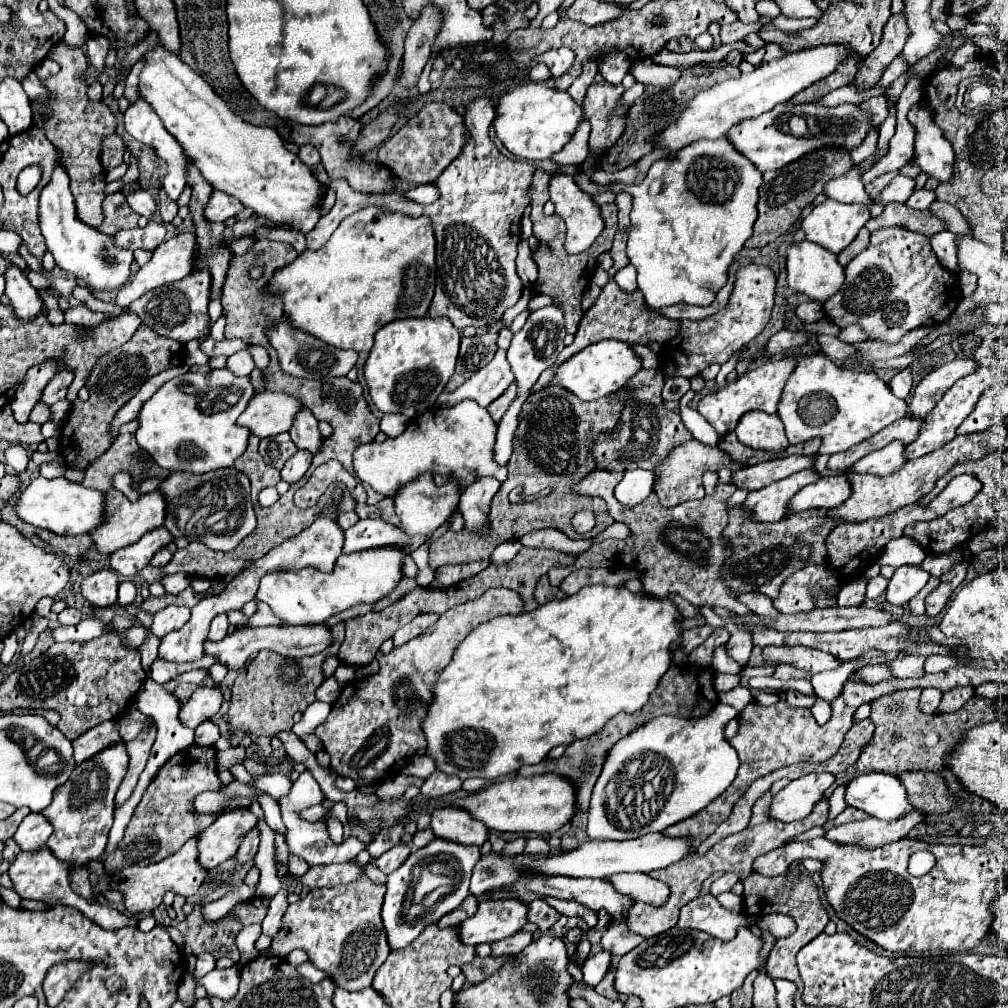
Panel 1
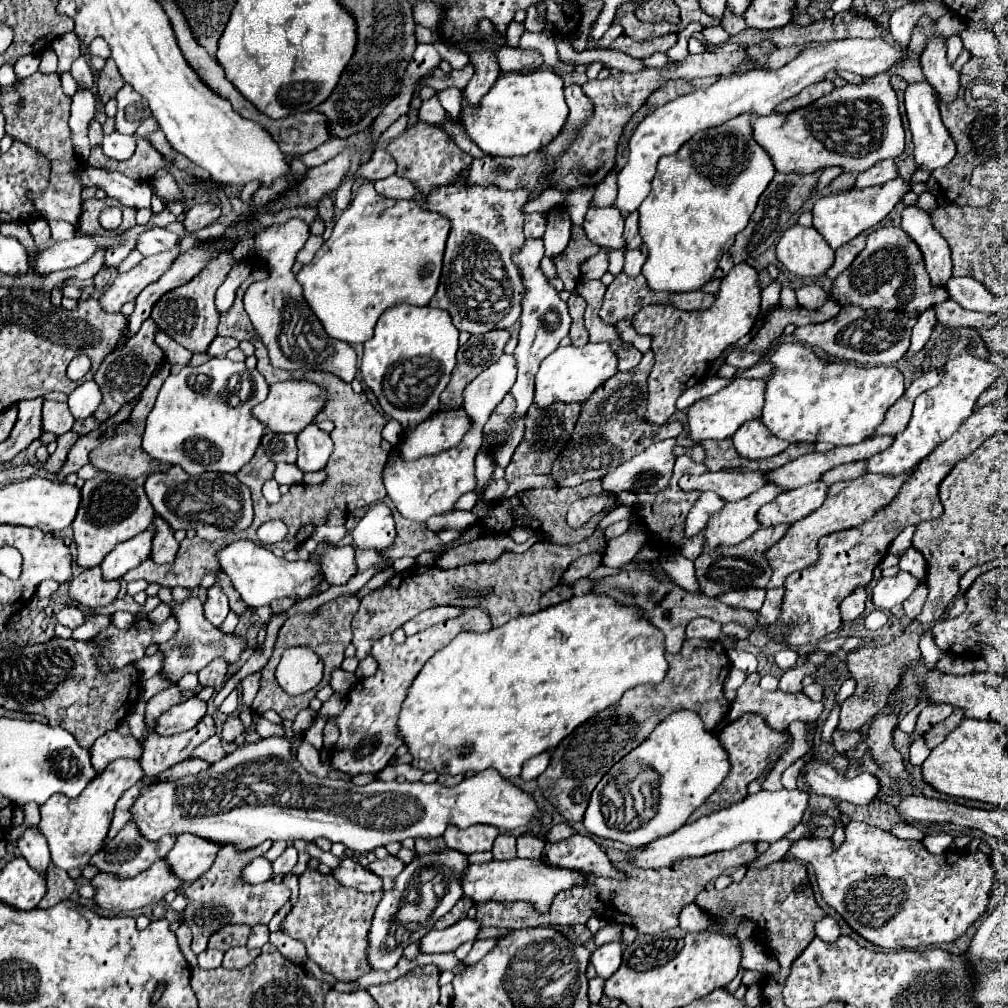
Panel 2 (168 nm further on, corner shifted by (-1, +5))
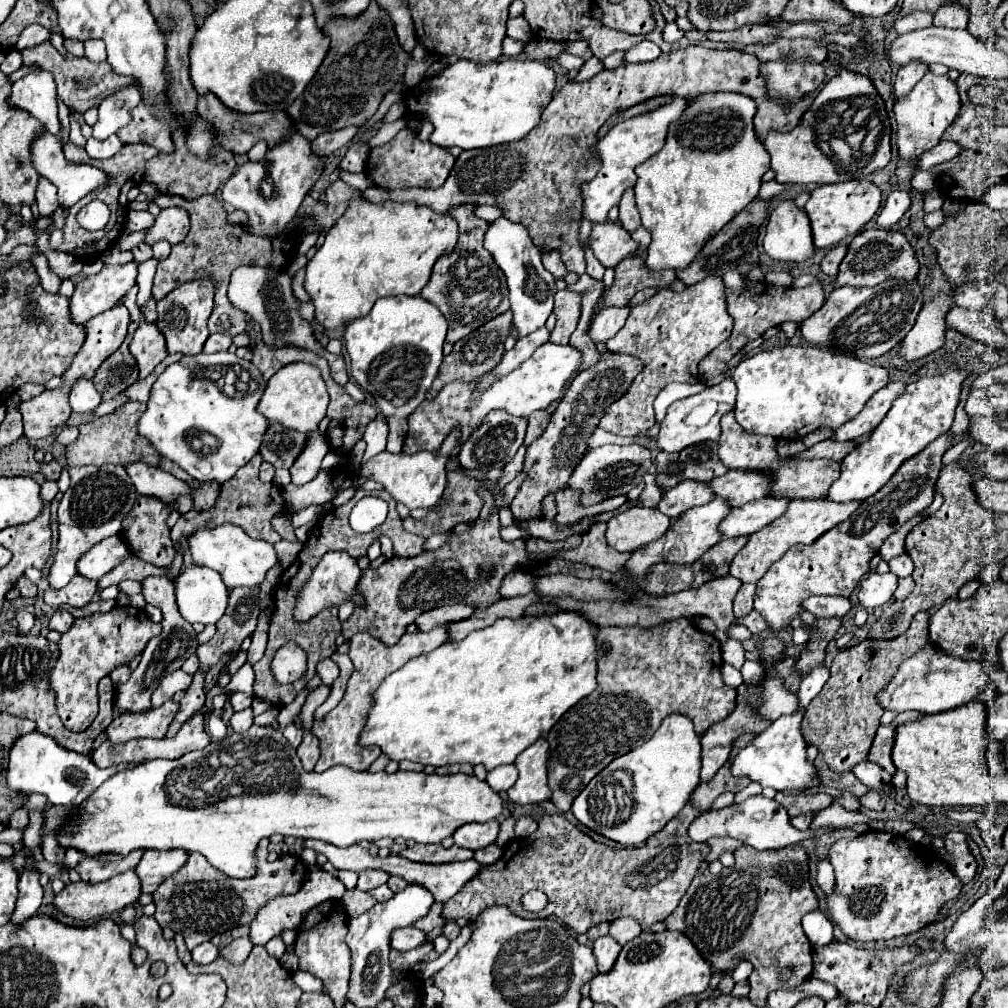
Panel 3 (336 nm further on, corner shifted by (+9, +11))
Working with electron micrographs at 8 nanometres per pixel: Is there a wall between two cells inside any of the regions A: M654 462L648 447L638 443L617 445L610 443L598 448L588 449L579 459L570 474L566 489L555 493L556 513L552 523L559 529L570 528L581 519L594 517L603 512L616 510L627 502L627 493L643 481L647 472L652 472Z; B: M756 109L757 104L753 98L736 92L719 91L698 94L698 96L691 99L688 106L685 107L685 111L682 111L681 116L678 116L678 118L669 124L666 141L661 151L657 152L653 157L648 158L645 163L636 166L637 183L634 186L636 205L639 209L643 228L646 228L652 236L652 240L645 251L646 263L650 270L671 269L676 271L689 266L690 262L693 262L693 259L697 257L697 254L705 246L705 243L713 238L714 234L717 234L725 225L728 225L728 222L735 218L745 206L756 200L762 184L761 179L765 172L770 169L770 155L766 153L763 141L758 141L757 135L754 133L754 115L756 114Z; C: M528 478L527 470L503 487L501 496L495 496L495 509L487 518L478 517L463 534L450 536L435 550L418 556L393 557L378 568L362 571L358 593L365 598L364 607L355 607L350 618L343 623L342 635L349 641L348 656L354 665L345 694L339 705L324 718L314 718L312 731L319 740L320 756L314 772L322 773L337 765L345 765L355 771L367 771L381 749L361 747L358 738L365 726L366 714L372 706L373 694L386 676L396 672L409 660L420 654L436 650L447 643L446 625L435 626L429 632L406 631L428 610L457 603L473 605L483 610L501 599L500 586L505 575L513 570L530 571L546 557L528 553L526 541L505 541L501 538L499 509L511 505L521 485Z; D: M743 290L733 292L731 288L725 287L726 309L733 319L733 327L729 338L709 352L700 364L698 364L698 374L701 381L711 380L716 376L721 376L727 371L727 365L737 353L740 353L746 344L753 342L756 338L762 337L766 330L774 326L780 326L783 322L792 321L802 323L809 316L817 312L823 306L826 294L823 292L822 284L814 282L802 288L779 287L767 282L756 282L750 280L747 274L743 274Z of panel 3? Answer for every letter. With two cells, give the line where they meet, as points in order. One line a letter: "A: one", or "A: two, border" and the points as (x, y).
A: two, border (568, 487), (579, 492), (582, 506), (596, 504), (607, 497), (625, 495)
B: one
C: two, border (406, 632), (391, 645), (387, 645), (366, 632), (355, 633), (348, 639)
D: one

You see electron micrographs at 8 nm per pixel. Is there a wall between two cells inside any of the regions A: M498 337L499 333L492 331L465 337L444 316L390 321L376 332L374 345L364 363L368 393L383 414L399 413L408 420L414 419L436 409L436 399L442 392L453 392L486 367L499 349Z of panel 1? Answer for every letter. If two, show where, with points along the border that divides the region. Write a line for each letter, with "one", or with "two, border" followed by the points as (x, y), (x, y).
A: two, border (463, 336), (460, 339), (454, 371), (445, 385), (445, 391)

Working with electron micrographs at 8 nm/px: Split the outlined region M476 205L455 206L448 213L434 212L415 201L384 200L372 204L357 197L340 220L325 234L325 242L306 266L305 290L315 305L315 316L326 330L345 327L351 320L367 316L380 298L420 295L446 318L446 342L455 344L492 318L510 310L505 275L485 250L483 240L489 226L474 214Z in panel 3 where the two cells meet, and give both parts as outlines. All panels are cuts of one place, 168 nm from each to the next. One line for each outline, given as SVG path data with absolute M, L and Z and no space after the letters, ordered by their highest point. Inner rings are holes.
M361 197L352 199L345 214L325 234L323 246L306 266L304 286L315 305L317 321L331 331L347 326L357 317L367 316L380 298L420 295L430 280L434 264L441 256L453 253L459 238L457 221L449 213L434 212L415 201L384 200L372 204Z
M461 205L448 211L458 224L457 247L453 249L452 254L443 255L437 260L429 282L420 293L424 300L435 305L446 318L448 324L446 342L449 344L455 344L492 318L510 310L509 289L506 286L505 275L483 246L489 223L475 216L475 208L476 205Z

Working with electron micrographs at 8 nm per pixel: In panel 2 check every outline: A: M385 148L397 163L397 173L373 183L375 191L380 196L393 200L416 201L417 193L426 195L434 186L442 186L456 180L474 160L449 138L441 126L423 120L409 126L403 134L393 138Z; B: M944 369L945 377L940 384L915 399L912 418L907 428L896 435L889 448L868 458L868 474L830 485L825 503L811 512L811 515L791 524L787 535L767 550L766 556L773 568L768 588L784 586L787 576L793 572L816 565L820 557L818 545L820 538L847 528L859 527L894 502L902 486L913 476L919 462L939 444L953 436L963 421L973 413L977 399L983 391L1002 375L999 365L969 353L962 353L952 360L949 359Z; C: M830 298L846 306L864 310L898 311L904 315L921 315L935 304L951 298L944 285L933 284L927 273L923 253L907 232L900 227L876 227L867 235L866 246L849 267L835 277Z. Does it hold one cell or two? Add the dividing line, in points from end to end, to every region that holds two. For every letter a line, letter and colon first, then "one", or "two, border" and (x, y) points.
A: two, border (396, 175), (412, 182), (419, 192)
B: two, border (915, 467), (913, 466), (903, 473), (897, 474), (868, 472)
C: one

